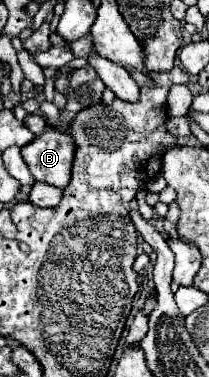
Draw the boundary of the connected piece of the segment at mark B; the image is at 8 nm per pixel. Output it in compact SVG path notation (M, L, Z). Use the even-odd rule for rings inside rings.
M45 128L41 136L35 136L33 142L21 148L21 156L27 162L35 180L65 188L71 178L75 144L71 136L65 132L57 132L57 128Z

